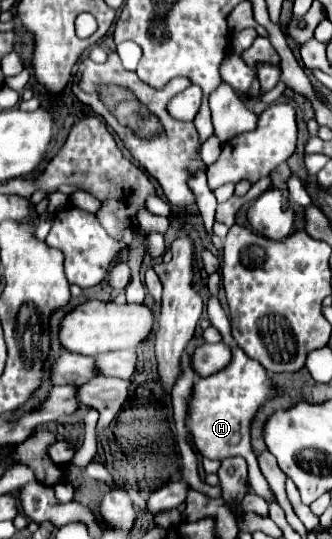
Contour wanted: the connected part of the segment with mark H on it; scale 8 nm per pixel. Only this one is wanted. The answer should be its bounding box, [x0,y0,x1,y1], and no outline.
[187,297,277,497]

